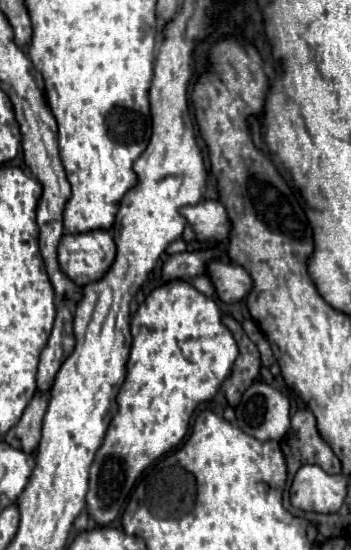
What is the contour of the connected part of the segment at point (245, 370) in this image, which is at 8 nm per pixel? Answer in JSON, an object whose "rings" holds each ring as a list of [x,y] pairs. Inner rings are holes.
{"rings":[[[225,316],[223,322],[229,326],[229,330],[233,332],[235,340],[237,340],[237,344],[239,344],[239,356],[237,356],[237,360],[235,360],[231,378],[225,380],[225,384],[223,384],[225,398],[229,400],[231,406],[237,406],[239,400],[241,400],[241,394],[243,394],[243,392],[253,384],[253,380],[257,378],[259,368],[261,368],[261,362],[259,362],[257,346],[247,338],[247,334],[243,332],[243,328],[241,328],[231,316]]]}

